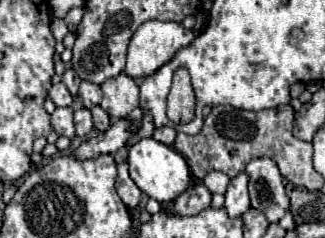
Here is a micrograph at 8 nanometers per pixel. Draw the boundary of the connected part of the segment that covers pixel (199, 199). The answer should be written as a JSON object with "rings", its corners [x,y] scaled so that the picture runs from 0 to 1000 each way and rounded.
{"rings":[[[597,773],[572,807],[560,807],[529,857],[523,857],[523,899],[554,899],[554,908],[597,908],[615,899],[646,866],[652,815],[634,798],[628,773]]]}

